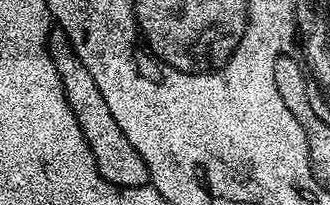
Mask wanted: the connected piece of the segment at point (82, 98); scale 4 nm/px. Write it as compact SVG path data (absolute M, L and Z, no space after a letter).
M57 27L51 31L48 37L48 49L61 78L61 85L64 88L70 110L73 111L74 118L77 119L78 126L81 127L82 134L85 135L86 142L93 151L94 161L97 163L98 173L101 177L107 182L123 188L150 184L145 161L141 159L141 155L137 155L132 143L122 134L121 127L118 127L117 121L109 112L109 107L105 107L105 99L102 98L101 91L97 91L97 83L94 82L93 75L89 75L84 64L77 59L70 41L62 29Z

